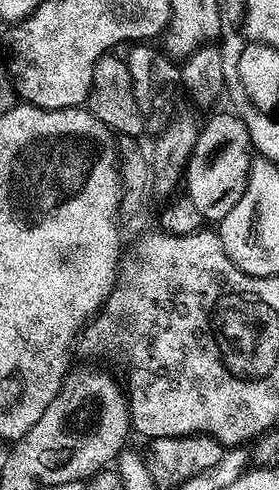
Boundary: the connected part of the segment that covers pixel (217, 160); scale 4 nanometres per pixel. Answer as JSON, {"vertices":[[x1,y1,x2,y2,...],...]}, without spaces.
{"vertices":[[226,111,200,127,195,148,187,160,185,196,193,202,193,206,197,206,207,222,223,220,225,214,229,214,229,210,233,210,233,206,241,202,241,194,245,194,247,179,251,173,253,149,249,130,234,111]]}

